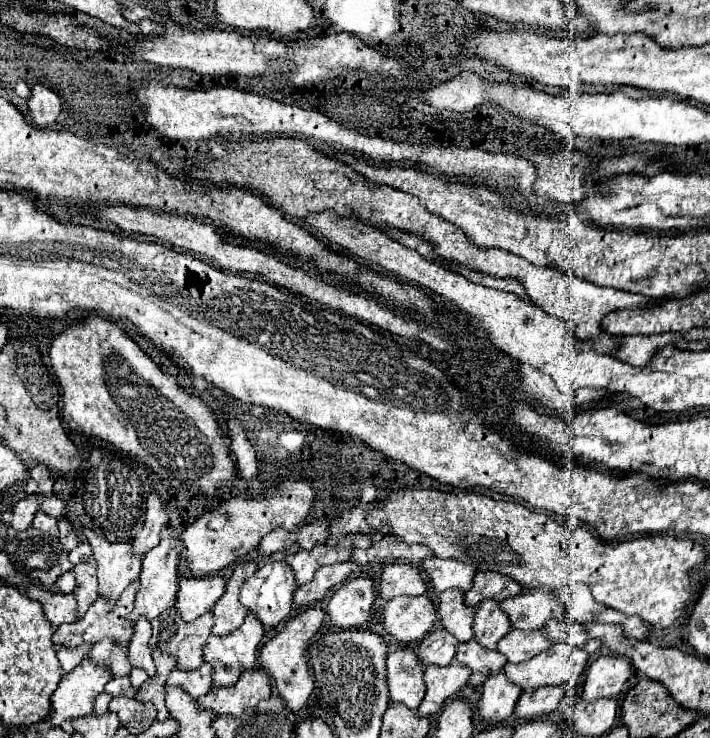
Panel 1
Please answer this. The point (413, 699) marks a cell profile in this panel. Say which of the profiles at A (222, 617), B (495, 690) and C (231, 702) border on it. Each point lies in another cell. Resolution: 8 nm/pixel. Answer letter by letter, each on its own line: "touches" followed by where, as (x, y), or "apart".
A: apart
B: apart
C: apart

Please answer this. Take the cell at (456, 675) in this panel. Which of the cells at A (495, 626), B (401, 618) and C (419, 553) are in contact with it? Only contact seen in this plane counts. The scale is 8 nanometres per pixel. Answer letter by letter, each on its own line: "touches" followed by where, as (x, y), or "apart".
A: apart
B: apart
C: apart

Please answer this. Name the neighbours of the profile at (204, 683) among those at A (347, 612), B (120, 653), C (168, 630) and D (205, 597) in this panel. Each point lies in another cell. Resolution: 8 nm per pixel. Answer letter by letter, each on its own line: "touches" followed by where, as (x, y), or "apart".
A: apart
B: apart
C: touches (189, 670)
D: apart

